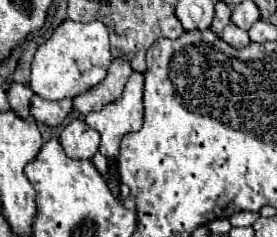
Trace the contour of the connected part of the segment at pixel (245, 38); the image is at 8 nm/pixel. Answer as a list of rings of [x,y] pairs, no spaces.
[[[229,22],[225,26],[225,30],[219,34],[227,44],[231,44],[233,48],[245,48],[251,40],[249,40],[249,34],[245,30],[241,30],[239,26],[235,26],[233,22]]]

